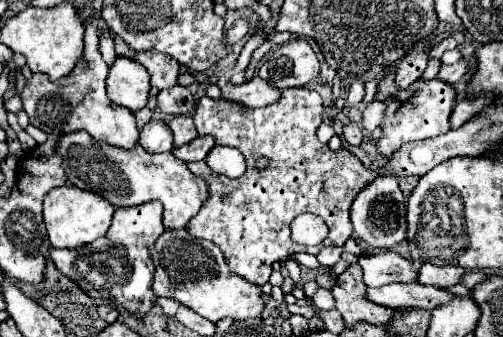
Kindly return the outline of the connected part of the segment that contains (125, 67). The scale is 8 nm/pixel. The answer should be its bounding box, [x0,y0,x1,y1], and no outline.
[107,56,149,112]

